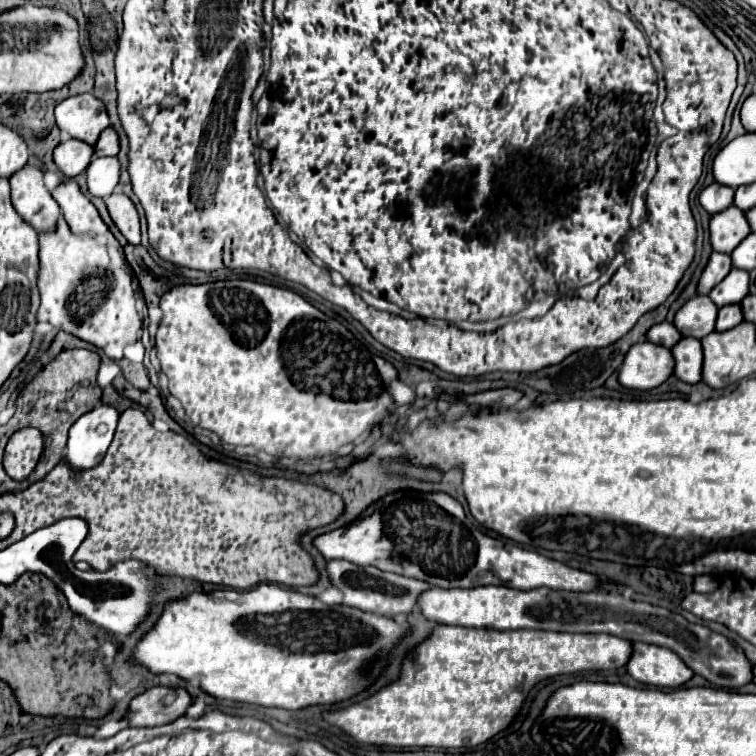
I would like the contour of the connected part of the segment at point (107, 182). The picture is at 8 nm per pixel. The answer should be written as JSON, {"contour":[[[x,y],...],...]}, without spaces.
{"contour":[[[92,157],[86,169],[88,189],[94,197],[110,197],[120,181],[120,163],[116,157]]]}

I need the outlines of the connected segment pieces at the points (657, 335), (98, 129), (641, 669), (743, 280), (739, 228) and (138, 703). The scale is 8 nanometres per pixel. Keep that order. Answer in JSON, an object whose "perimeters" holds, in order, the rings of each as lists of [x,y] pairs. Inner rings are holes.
{"perimeters":[[[[664,321],[664,323],[654,325],[654,327],[648,331],[646,339],[652,341],[652,343],[656,343],[656,345],[662,345],[662,347],[672,349],[672,347],[682,339],[682,333],[680,333],[672,323],[666,323],[666,321]]],[[[82,93],[56,105],[56,123],[66,137],[92,145],[98,141],[98,135],[110,127],[110,117],[98,97],[92,93]]],[[[634,643],[634,653],[626,669],[636,681],[654,687],[680,687],[694,677],[694,671],[690,671],[690,667],[686,667],[686,663],[682,663],[682,659],[674,651],[658,645],[648,645],[648,643]]],[[[732,269],[712,291],[710,299],[718,305],[734,305],[740,303],[748,295],[748,271]]],[[[730,207],[726,211],[720,211],[710,221],[710,239],[714,251],[720,253],[732,253],[748,235],[750,225],[746,225],[746,213],[738,211],[738,207]]],[[[152,687],[134,697],[128,709],[132,727],[156,727],[172,723],[190,707],[192,697],[182,687]]]]}

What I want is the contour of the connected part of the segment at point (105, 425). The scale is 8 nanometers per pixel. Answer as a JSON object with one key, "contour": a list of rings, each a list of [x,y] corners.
{"contour":[[[98,405],[92,411],[84,413],[72,425],[68,435],[66,461],[70,467],[76,471],[96,467],[108,451],[116,423],[118,415],[112,405]]]}

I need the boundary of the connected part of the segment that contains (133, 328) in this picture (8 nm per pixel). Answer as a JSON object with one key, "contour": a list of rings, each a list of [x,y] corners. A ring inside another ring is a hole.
{"contour":[[[64,217],[58,219],[56,229],[40,233],[38,237],[40,309],[36,319],[100,347],[114,361],[122,359],[124,347],[138,339],[138,331],[142,327],[132,289],[132,269],[112,269],[106,249],[96,245],[88,235],[74,235]]]}

